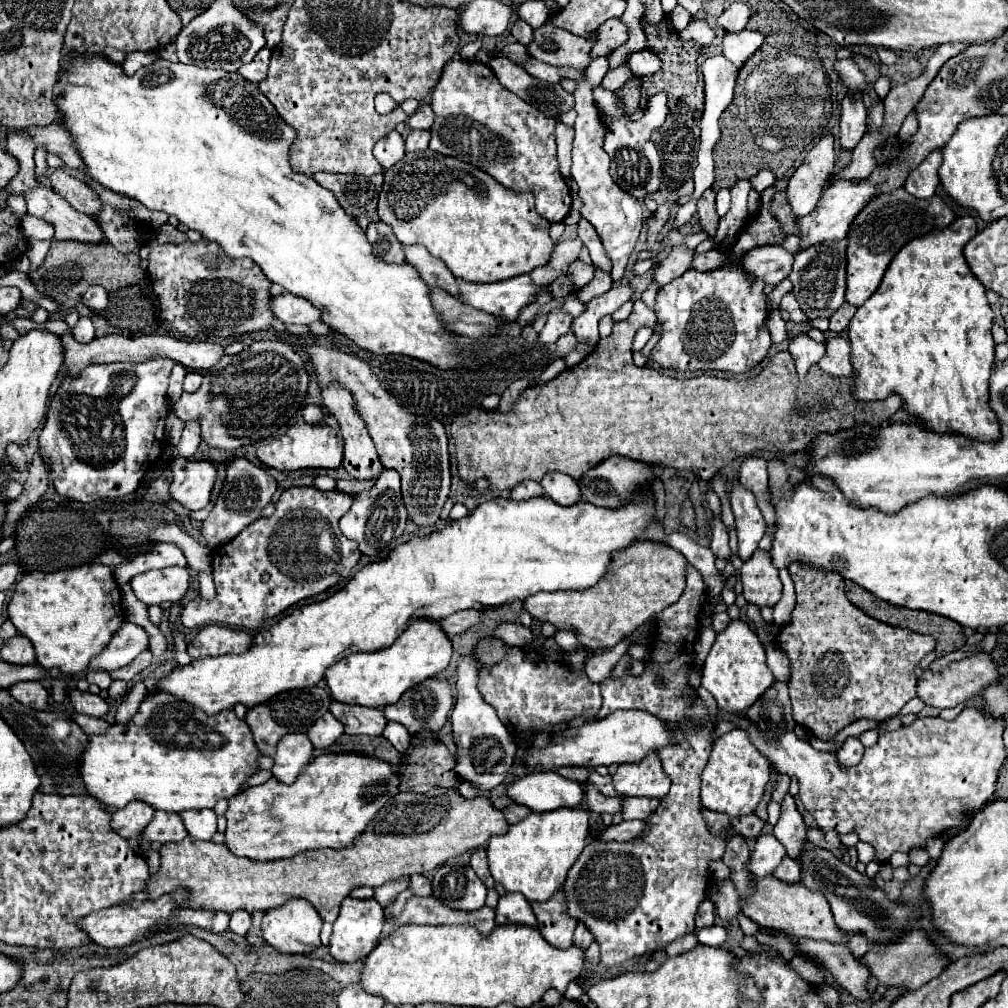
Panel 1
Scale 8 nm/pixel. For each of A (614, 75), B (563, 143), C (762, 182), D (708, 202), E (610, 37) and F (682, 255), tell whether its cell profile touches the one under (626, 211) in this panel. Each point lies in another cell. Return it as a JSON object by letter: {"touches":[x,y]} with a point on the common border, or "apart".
{"A":{"touches":[604,76]},"B":{"touches":[571,151]},"C":"apart","D":"apart","E":{"touches":[603,54]},"F":"apart"}

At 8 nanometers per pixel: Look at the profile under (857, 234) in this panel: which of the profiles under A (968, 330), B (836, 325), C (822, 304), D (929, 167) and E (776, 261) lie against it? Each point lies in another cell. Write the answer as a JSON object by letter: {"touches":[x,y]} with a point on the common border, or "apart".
{"A":{"touches":[897,253]},"B":{"touches":[852,304]},"C":{"touches":[845,270]},"D":{"touches":[917,196]},"E":"apart"}

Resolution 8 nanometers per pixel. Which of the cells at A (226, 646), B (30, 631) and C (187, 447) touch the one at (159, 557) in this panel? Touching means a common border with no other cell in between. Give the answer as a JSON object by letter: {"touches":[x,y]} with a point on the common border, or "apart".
{"A":"apart","B":{"touches":[114,577]},"C":"apart"}

